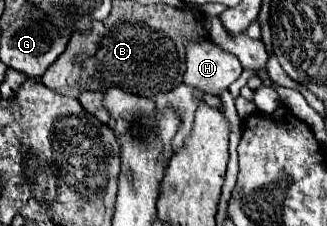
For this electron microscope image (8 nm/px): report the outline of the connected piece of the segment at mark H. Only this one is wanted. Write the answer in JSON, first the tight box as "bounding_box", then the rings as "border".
{"bounding_box":[183,41,243,95],"border":[[[209,41],[191,43],[187,49],[187,71],[183,83],[205,95],[221,95],[241,75],[241,71],[243,67],[235,55]]]}

